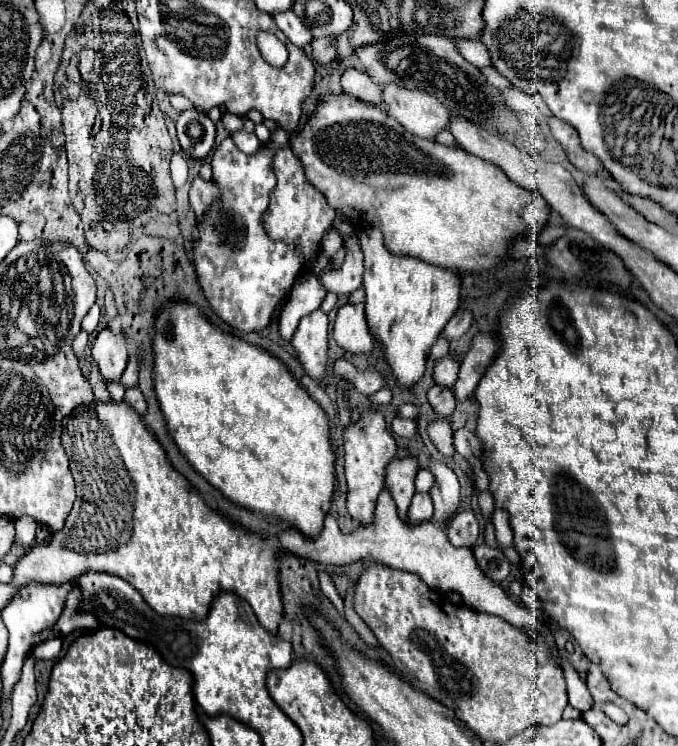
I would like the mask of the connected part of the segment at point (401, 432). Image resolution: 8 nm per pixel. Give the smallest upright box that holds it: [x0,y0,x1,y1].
[392,420,418,440]

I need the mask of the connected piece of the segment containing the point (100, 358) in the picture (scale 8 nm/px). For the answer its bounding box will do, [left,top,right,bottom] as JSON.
[92,328,128,382]

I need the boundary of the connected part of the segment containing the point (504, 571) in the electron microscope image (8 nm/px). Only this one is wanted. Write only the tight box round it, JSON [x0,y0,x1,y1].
[472,546,510,582]

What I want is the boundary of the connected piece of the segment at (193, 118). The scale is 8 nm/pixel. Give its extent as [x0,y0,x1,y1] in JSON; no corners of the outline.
[176,110,216,158]

